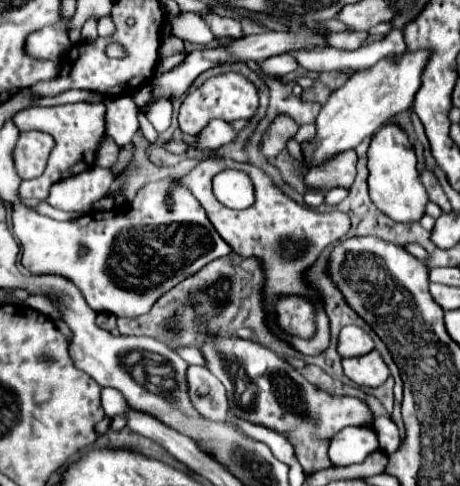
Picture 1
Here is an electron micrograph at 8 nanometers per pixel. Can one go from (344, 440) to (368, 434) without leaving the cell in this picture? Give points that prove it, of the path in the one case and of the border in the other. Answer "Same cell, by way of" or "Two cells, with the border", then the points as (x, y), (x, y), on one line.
Same cell, by way of (356, 437)

